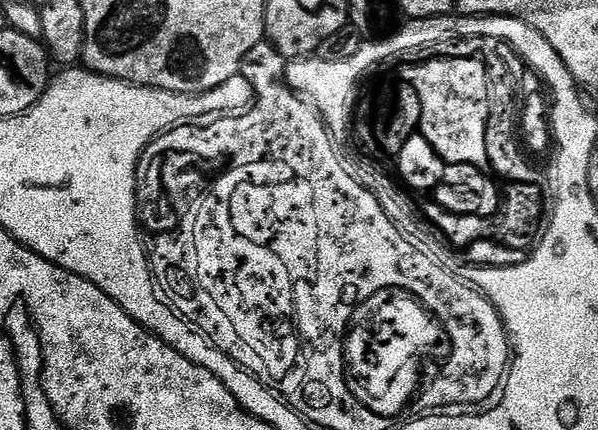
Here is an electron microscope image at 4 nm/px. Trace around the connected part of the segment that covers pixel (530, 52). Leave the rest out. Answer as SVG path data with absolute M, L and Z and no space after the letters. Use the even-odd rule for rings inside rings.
M429 16L428 18L410 18L399 27L397 32L393 32L388 38L373 41L372 48L374 48L374 52L378 55L378 58L385 58L395 56L401 52L415 52L418 48L423 48L425 44L446 46L449 45L449 40L454 40L457 36L483 36L486 40L499 40L500 43L507 44L516 55L523 56L526 59L524 61L525 67L549 75L552 82L556 84L561 83L560 80L565 78L567 81L564 86L565 93L570 94L575 91L574 75L565 68L560 54L556 54L556 50L552 50L552 42L548 42L548 38L544 38L544 34L540 34L540 30L532 30L532 26L528 26L528 22L520 22L511 16Z

